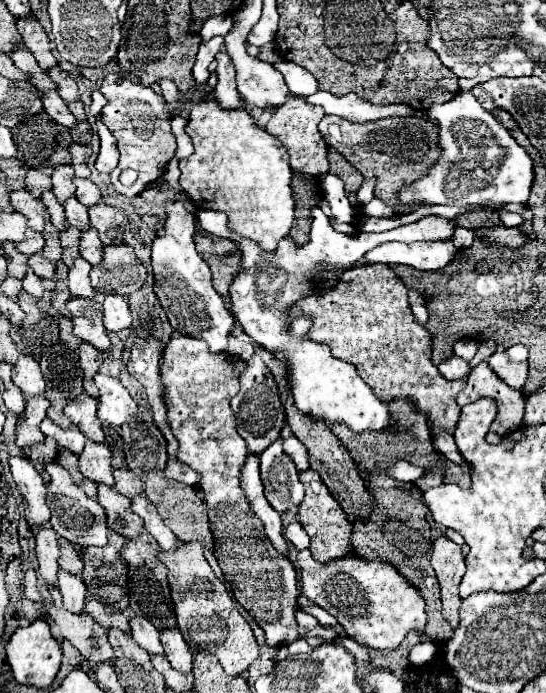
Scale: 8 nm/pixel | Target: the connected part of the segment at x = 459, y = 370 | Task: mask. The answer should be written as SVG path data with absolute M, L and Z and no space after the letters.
M450 356L450 358L446 358L444 362L438 364L438 370L446 380L458 380L458 378L468 376L470 362L460 358L460 356Z

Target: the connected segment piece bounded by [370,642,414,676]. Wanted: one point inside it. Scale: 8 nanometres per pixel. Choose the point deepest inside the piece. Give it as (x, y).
(397, 660)

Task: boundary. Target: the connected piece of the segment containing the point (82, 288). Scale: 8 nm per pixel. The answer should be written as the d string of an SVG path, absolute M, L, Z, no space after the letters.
M78 258L74 262L74 266L70 268L70 274L68 274L68 288L72 292L72 296L78 296L78 298L94 298L96 296L96 290L90 286L90 264L84 260L84 258Z

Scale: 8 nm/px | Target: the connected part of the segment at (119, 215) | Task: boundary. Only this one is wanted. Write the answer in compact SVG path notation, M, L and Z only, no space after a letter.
M104 202L88 208L90 214L90 226L94 226L100 232L100 240L104 244L120 244L124 234L124 222L126 214L118 208L106 206Z

